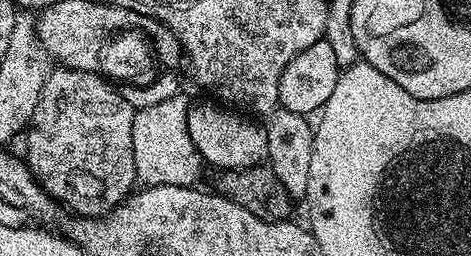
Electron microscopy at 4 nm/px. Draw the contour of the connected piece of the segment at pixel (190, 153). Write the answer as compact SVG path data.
M182 94L174 95L156 103L154 106L139 108L134 113L132 122L132 154L136 158L138 180L146 186L194 186L198 181L198 167L204 161L199 156L192 138L188 134L188 110L190 104Z

